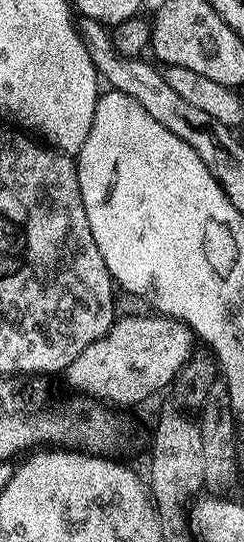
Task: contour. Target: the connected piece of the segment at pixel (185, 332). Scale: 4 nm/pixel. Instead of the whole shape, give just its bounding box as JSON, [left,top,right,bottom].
[64,316,196,406]

